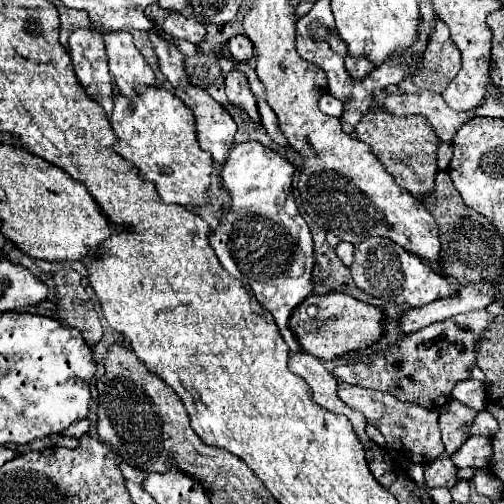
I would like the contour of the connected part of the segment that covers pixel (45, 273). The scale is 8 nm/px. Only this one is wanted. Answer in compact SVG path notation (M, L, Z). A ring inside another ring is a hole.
M15 248L15 250L3 250L3 254L5 254L7 258L11 256L13 262L19 262L21 266L29 268L39 280L43 280L43 282L49 286L49 296L47 296L47 300L59 304L59 310L57 310L57 314L55 314L57 320L61 320L61 322L65 322L65 324L75 326L77 330L81 330L81 334L83 334L83 338L87 340L89 346L93 346L93 344L97 344L97 342L101 340L103 328L101 328L99 316L97 316L97 312L95 312L95 308L93 308L93 300L89 298L89 294L85 292L85 288L79 284L79 282L81 282L81 276L79 276L71 266L63 266L61 262L45 262L45 260L39 260L39 258L31 258L31 256L23 254L23 252L17 250L17 248Z

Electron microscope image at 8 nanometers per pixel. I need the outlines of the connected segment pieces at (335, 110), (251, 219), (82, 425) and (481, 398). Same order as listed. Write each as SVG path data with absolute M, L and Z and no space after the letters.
M323 94L323 98L319 100L319 108L321 108L321 112L323 114L327 114L327 116L341 116L343 114L343 102L341 100L337 100L335 96L331 96L331 94Z
M259 142L237 144L221 170L223 186L233 196L233 206L231 212L223 216L219 228L211 230L211 246L223 268L249 286L257 300L275 316L287 346L293 354L299 354L301 346L297 334L289 330L289 318L313 292L311 270L315 266L315 256L309 226L295 204L291 188L293 174L295 164L277 150Z
M85 418L85 420L75 422L75 424L73 424L71 428L67 428L63 434L65 434L65 436L77 436L77 438L81 438L83 434L87 434L89 426L91 426L91 420L89 420L89 418Z
M465 380L459 382L457 388L453 390L453 398L457 398L459 402L467 404L467 406L483 406L485 404L485 390L483 390L483 382L481 380Z

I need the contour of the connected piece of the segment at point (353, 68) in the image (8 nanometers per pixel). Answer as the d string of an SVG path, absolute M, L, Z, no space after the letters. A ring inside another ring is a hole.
M347 56L345 58L345 68L347 68L347 72L349 72L351 78L360 80L366 77L373 70L374 66L366 58L358 58L355 60L355 58Z

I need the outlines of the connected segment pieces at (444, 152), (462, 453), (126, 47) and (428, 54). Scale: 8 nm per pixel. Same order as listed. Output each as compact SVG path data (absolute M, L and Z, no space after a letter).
M441 142L439 150L437 150L437 166L439 166L439 170L447 170L449 160L451 160L451 146L447 142Z
M471 436L467 442L459 448L459 454L453 454L451 458L457 468L485 468L491 460L491 438L487 436Z
M119 30L105 34L105 48L109 56L109 70L115 76L119 94L133 98L137 96L137 86L155 86L155 74L135 48L129 32Z
M437 20L427 50L423 54L423 66L419 74L405 78L399 84L399 90L401 92L429 90L441 94L447 88L447 84L457 76L459 66L461 66L461 56L449 40L447 26L443 26L443 22Z

